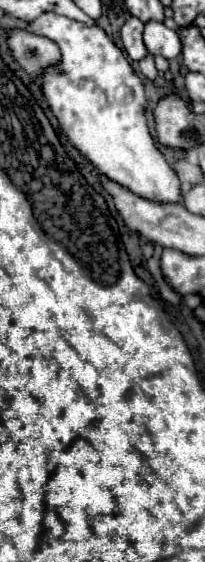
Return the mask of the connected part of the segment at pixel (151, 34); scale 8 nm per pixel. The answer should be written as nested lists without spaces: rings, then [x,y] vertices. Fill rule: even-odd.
[[[146,22],[144,44],[152,56],[164,56],[166,60],[176,58],[182,52],[180,36],[162,22]]]

